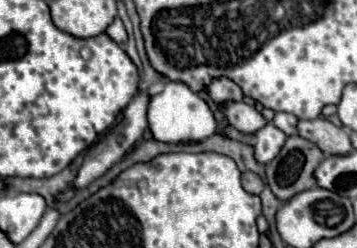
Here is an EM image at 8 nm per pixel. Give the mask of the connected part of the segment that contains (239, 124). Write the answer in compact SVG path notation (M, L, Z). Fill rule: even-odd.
M224 102L220 110L230 122L230 126L244 134L254 134L266 124L262 114L254 106L248 106L246 102Z

